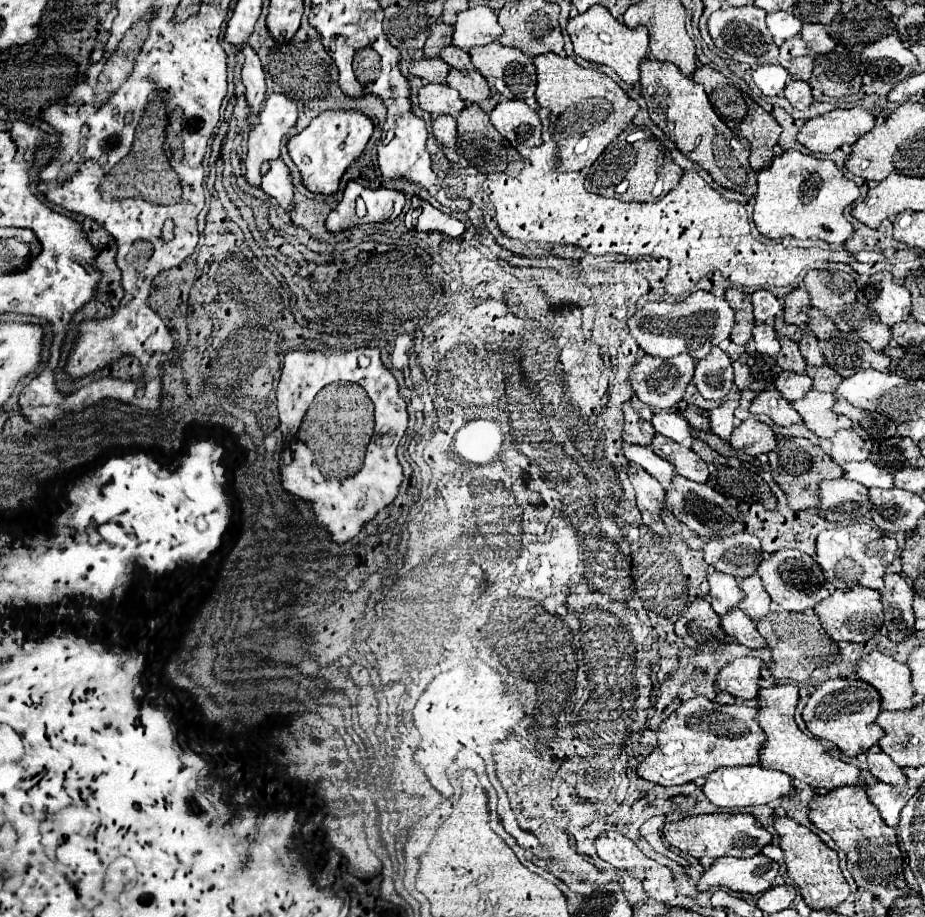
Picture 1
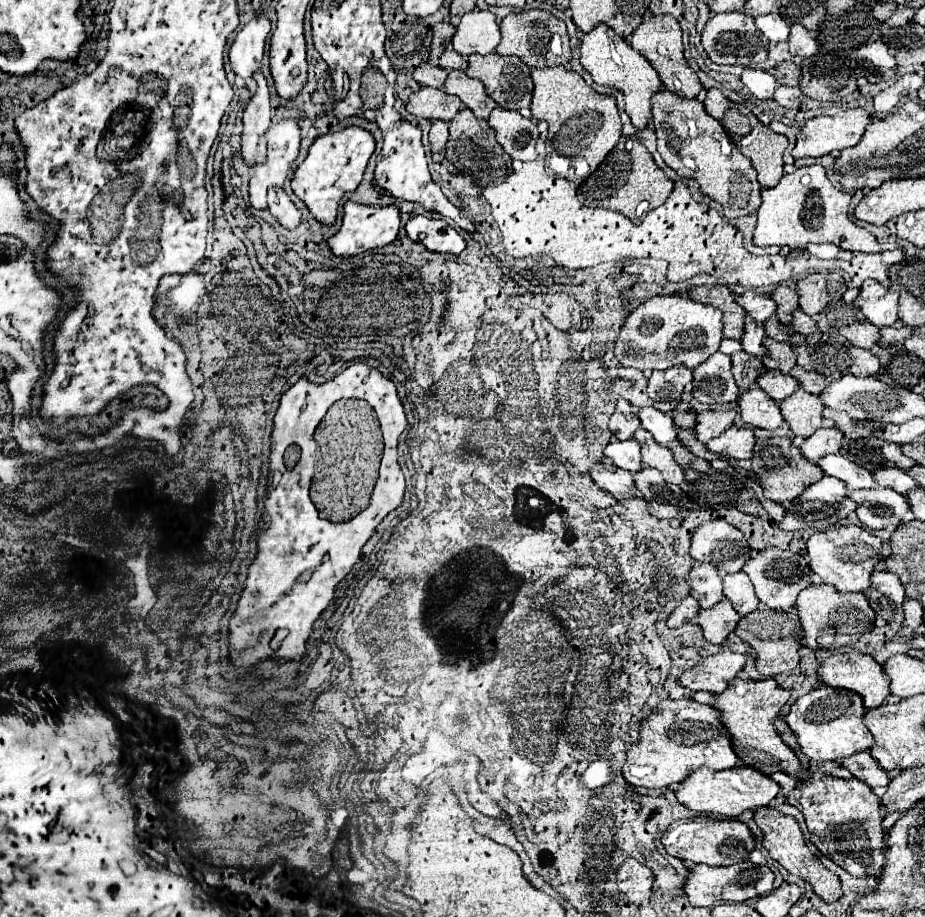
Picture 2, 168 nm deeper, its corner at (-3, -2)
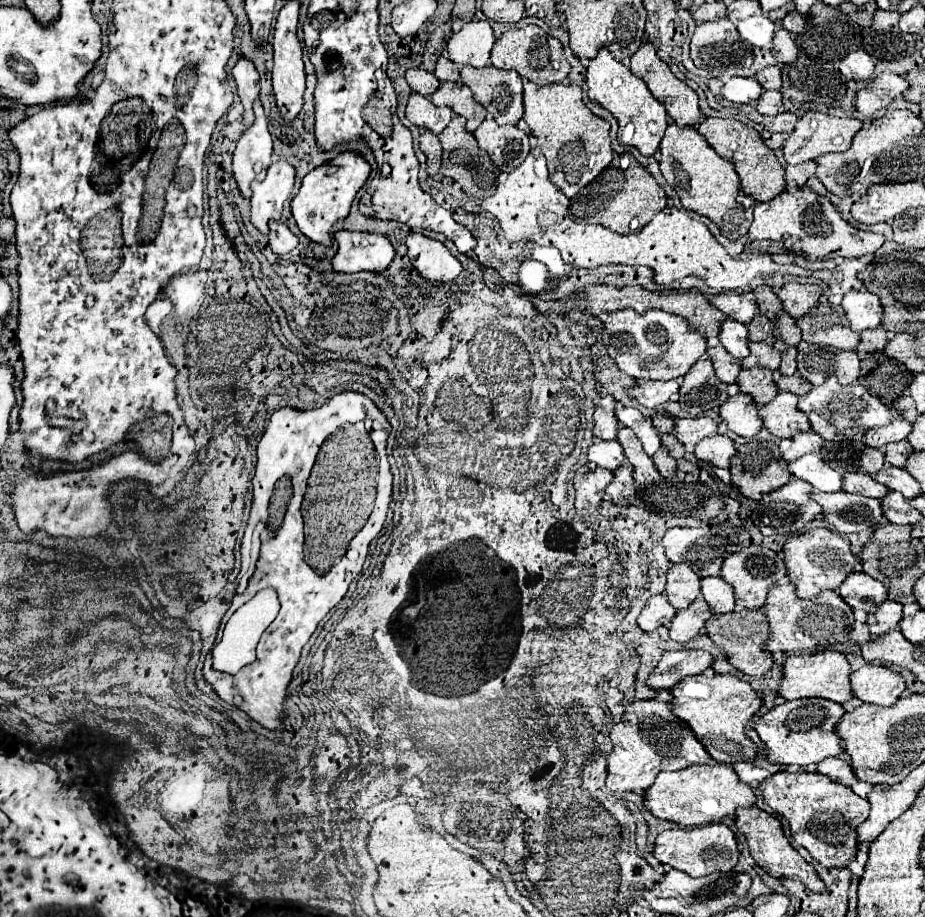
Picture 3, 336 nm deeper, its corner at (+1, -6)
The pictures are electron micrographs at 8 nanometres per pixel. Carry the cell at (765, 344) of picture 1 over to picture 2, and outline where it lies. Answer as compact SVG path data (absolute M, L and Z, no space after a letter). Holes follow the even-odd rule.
M747 320L743 326L743 336L741 336L741 350L761 358L765 354L765 346L763 346L763 338L765 338L765 330L763 324L757 324L753 320Z

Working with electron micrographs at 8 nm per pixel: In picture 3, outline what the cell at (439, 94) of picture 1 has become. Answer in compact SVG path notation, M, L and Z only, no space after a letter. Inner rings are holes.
M411 94L405 114L411 124L429 128L431 132L439 134L451 120L453 110L449 110L447 106L433 106L433 102L421 94Z

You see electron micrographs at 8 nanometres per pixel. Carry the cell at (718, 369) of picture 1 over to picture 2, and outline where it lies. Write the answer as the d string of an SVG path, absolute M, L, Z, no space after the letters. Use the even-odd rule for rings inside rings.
M715 352L693 370L693 392L703 404L729 404L739 398L739 388L731 374L731 358Z

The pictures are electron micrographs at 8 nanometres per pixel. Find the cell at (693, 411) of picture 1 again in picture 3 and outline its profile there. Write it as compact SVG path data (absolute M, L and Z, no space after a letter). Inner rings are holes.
M655 414L651 420L653 420L653 426L655 426L661 434L675 430L675 416L671 416L671 414Z

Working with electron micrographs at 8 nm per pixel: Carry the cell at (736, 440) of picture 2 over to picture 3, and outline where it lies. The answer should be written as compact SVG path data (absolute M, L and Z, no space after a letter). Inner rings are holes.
M721 434L703 438L695 448L699 460L711 460L711 462L731 462L731 458L737 454L735 442L729 436Z

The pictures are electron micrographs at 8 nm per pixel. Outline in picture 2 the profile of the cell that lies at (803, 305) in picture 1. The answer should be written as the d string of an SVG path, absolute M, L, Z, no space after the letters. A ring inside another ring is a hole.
M781 284L781 286L777 286L777 288L771 292L771 298L773 298L775 304L777 304L777 318L779 318L783 324L789 324L793 310L797 310L797 292L795 292L793 288Z

